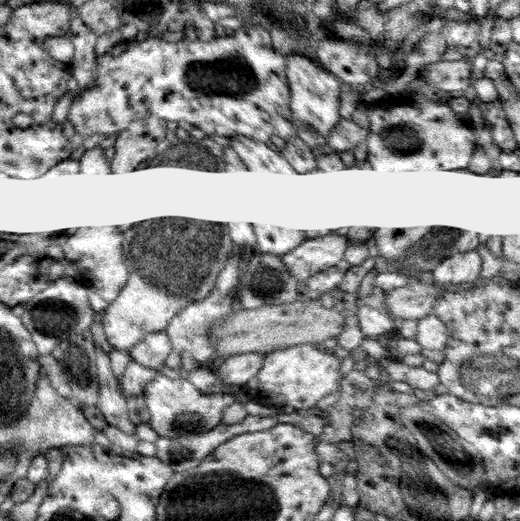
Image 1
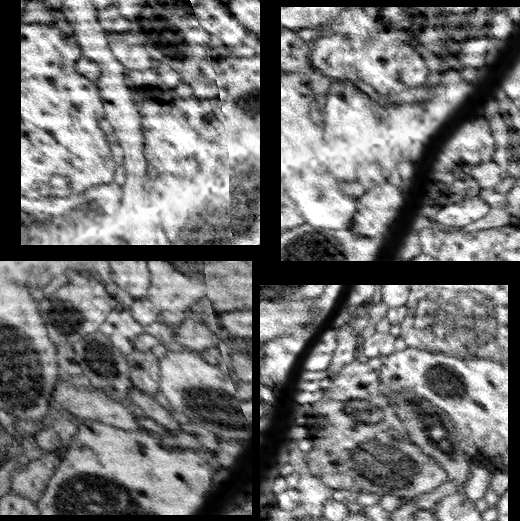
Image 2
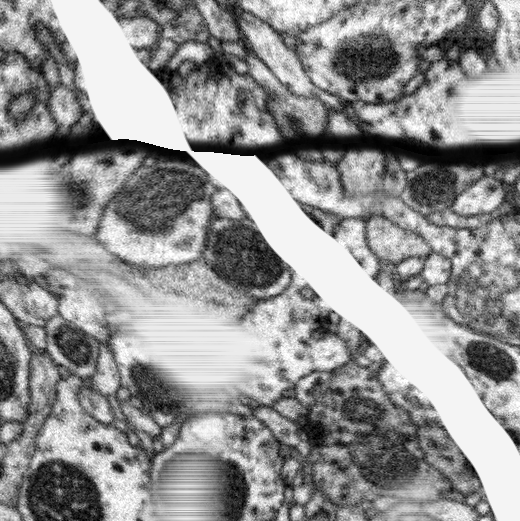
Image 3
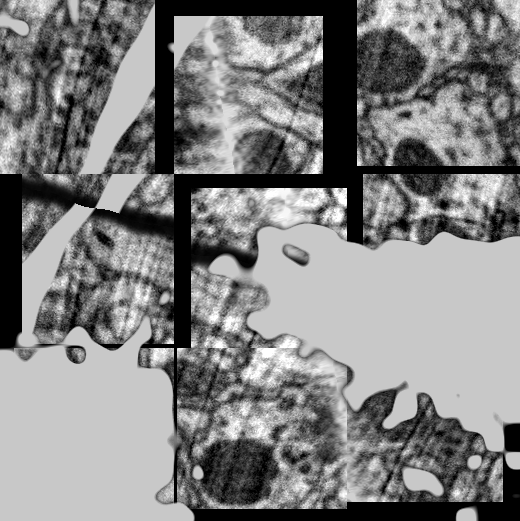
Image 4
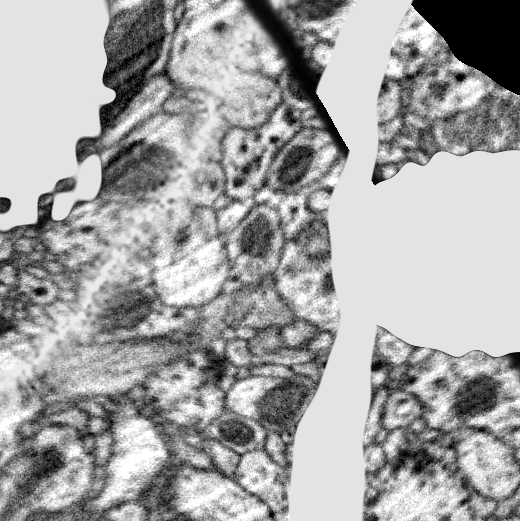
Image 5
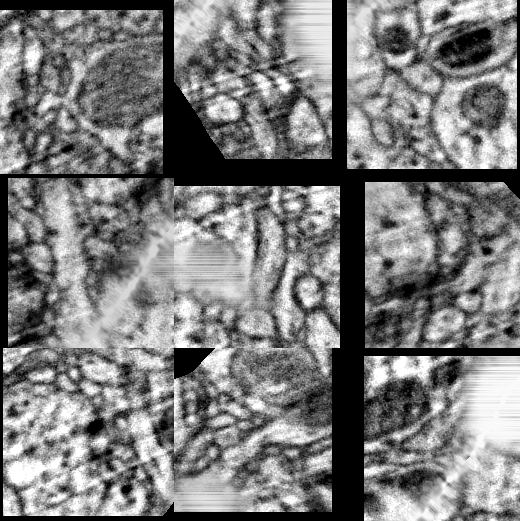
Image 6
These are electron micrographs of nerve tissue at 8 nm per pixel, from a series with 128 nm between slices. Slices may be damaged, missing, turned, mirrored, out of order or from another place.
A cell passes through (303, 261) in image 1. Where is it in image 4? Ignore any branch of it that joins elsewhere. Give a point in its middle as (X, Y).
(378, 202)

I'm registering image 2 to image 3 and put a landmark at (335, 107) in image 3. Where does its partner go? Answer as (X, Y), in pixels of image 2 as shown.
(342, 95)

